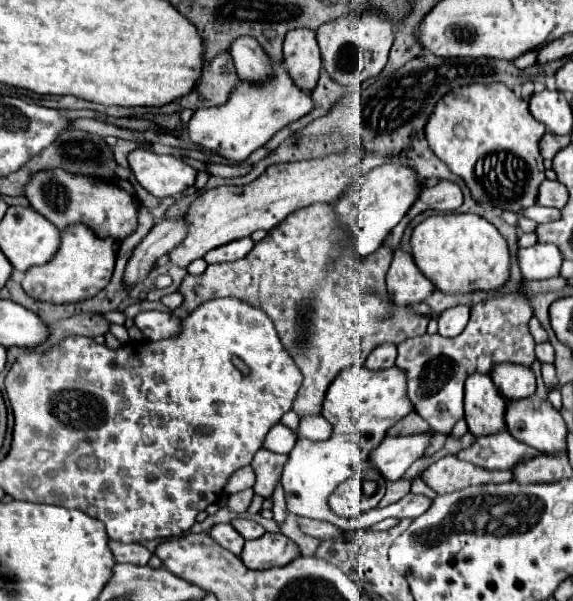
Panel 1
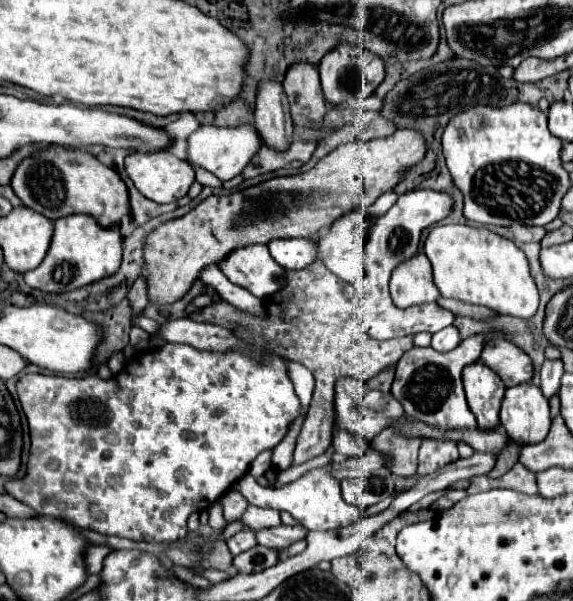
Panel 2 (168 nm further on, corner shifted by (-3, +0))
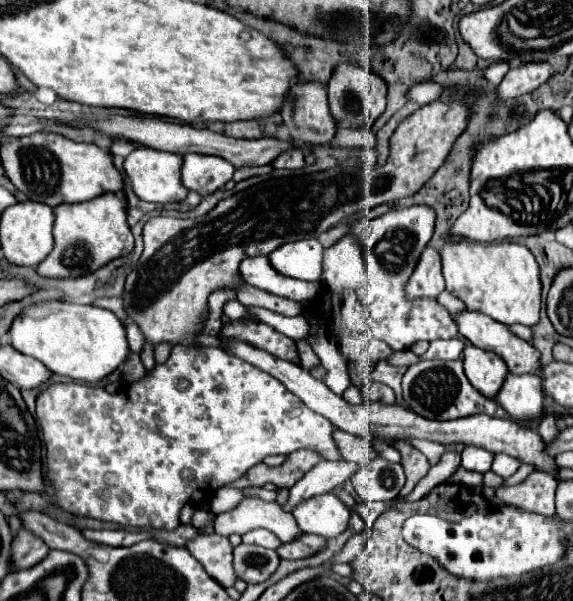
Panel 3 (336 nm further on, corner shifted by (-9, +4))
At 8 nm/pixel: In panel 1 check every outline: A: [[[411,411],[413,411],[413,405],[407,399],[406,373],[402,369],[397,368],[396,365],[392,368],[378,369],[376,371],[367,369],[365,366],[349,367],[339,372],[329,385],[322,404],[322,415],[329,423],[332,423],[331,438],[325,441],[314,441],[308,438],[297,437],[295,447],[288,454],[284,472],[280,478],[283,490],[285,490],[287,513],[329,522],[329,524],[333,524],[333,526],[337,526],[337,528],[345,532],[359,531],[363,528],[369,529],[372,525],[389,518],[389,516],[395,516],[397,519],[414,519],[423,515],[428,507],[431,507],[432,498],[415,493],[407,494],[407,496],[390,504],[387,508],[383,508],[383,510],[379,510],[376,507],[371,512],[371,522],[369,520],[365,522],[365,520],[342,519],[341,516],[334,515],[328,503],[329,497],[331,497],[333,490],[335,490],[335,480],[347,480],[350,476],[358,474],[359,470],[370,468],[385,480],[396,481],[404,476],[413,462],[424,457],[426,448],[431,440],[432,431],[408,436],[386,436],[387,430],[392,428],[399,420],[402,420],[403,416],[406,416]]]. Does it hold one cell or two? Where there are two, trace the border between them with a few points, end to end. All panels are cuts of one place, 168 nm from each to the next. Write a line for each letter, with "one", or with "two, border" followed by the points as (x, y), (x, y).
A: two, border (386, 436), (370, 452), (367, 458), (368, 467)

